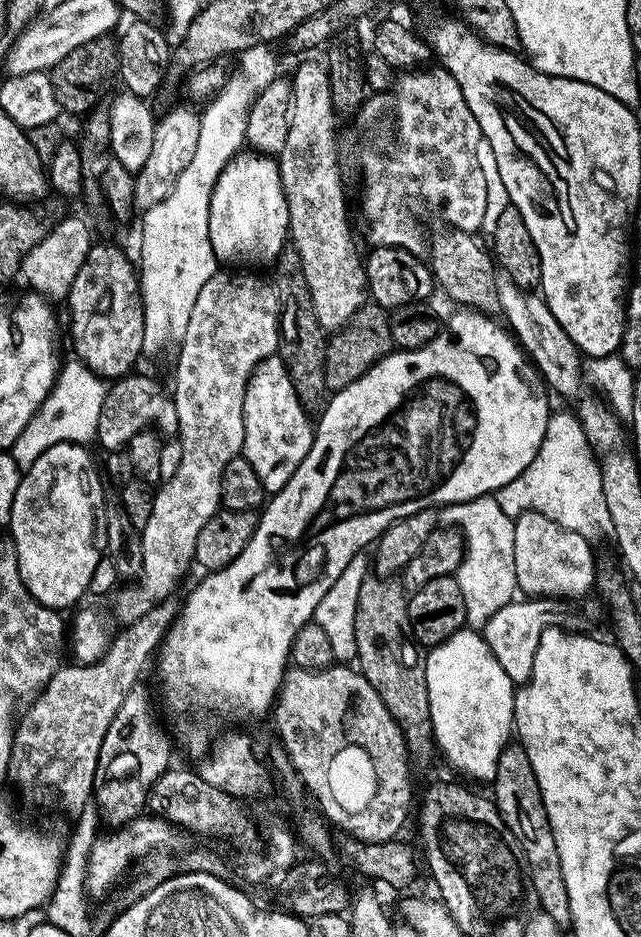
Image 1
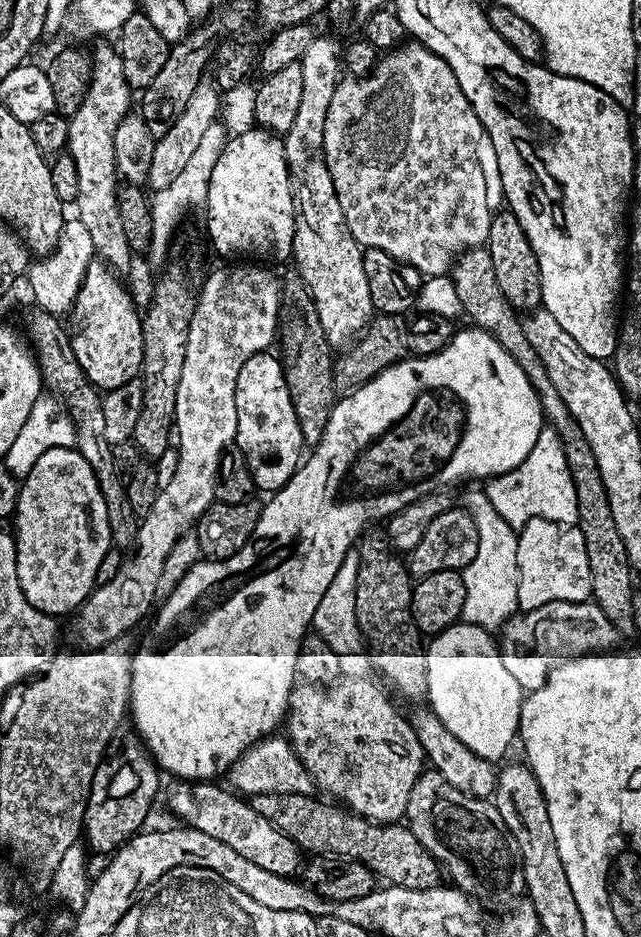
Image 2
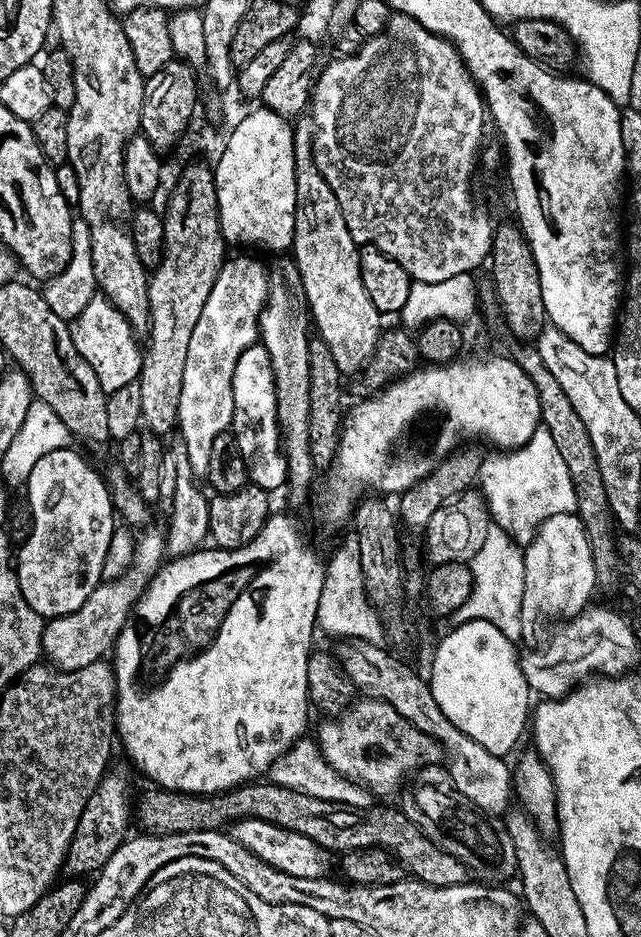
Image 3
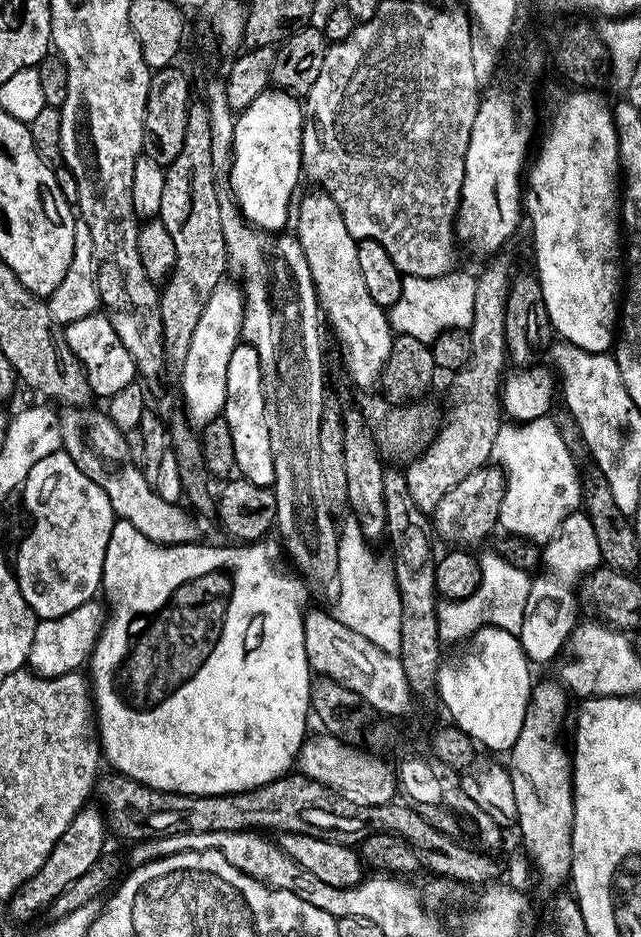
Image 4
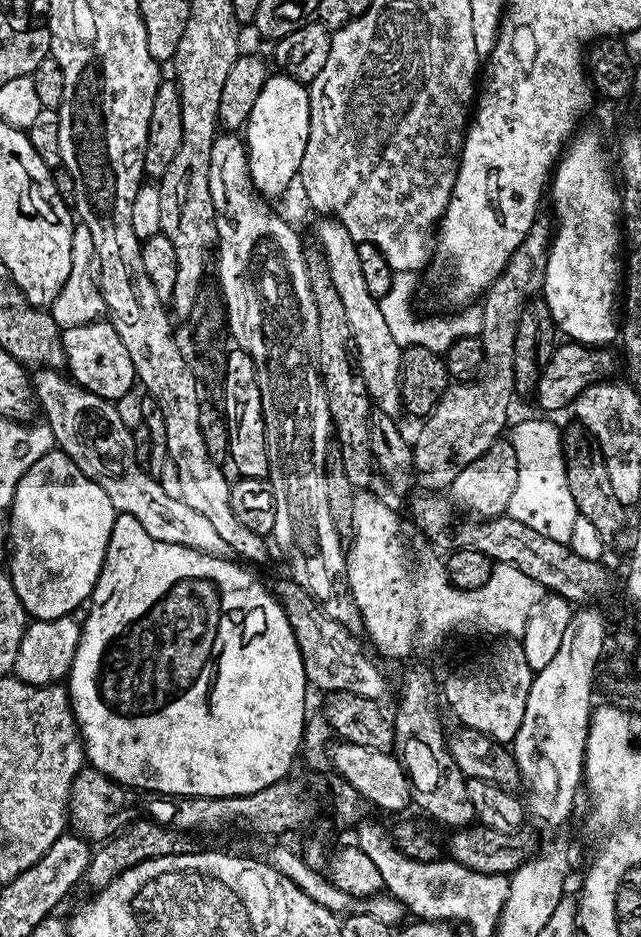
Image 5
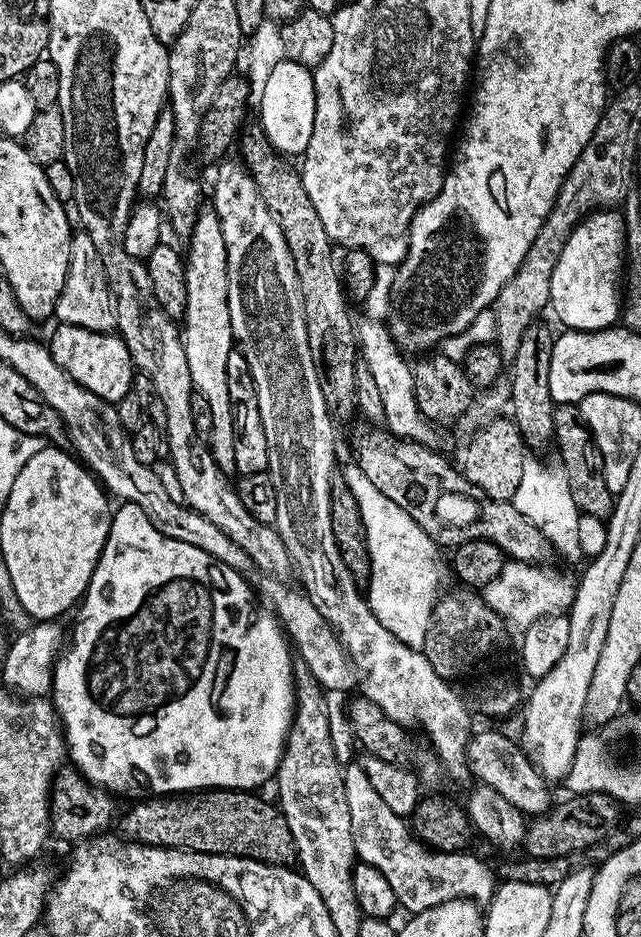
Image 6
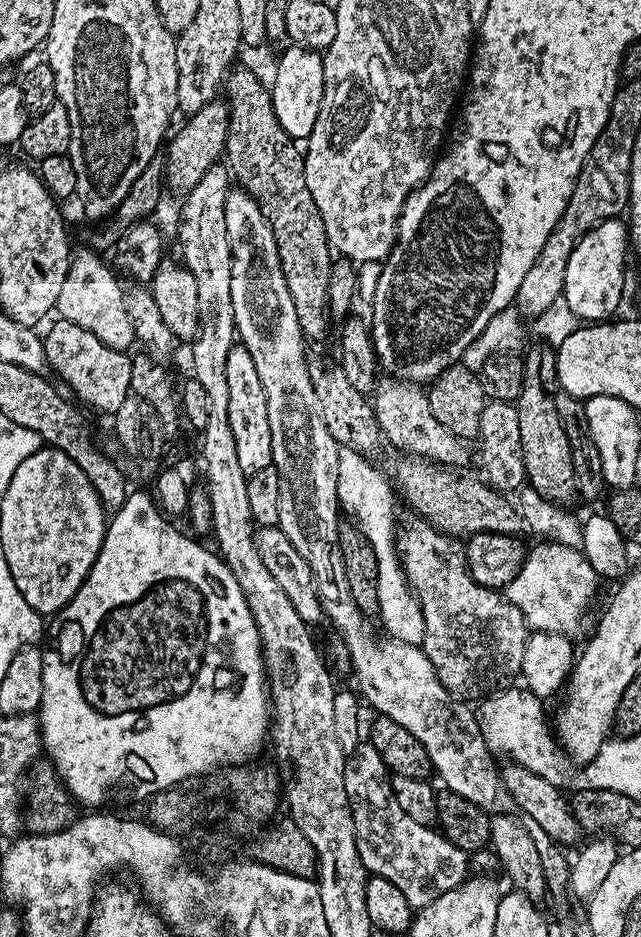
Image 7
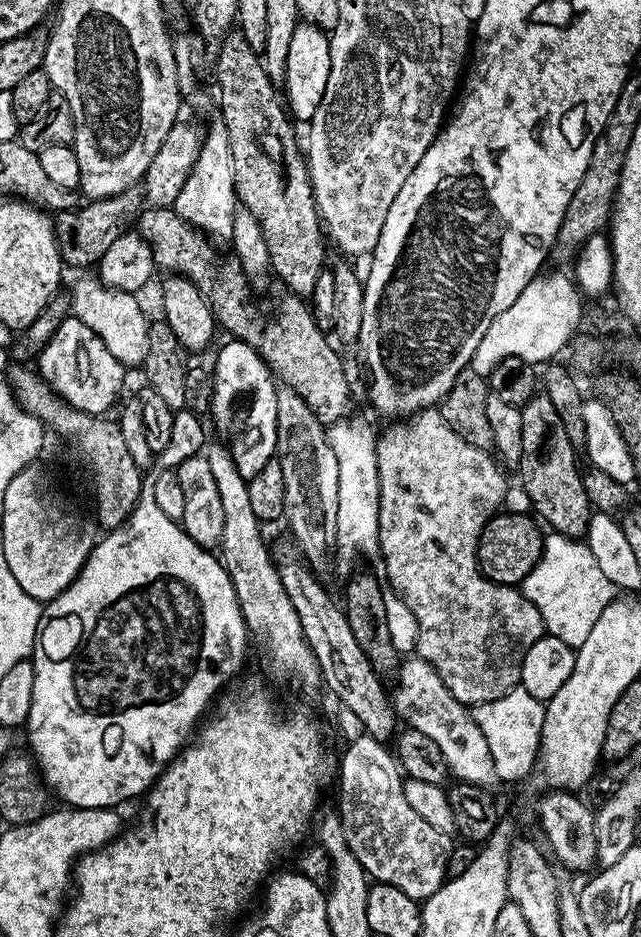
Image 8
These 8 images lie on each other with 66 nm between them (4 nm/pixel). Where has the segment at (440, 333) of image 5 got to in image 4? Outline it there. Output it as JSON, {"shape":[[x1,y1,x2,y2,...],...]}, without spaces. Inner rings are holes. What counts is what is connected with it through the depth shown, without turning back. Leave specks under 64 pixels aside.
{"shape":[[453,270,434,278,404,276,402,292,398,302,388,310,389,324,397,335,417,338,431,345,438,334,446,329,472,327,473,297,477,290,476,276]]}

